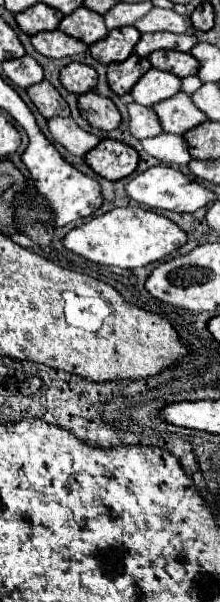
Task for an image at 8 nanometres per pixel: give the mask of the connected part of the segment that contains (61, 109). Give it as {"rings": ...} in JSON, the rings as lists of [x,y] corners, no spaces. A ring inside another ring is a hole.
{"rings":[[[40,81],[32,87],[28,87],[28,95],[32,99],[32,103],[36,105],[36,109],[46,117],[70,117],[70,109],[66,105],[66,101],[62,99],[62,95],[48,83],[48,81]]]}

